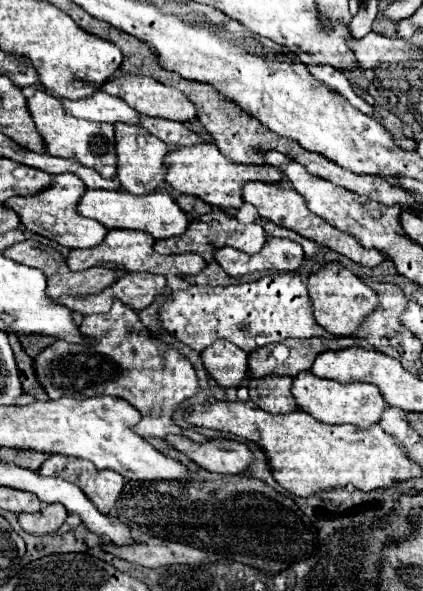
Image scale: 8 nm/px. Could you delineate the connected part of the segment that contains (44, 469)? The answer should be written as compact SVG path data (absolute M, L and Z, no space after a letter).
M50 454L38 472L42 476L58 476L76 484L102 514L108 514L112 510L124 484L122 476L114 470L96 470L88 460L62 454Z

